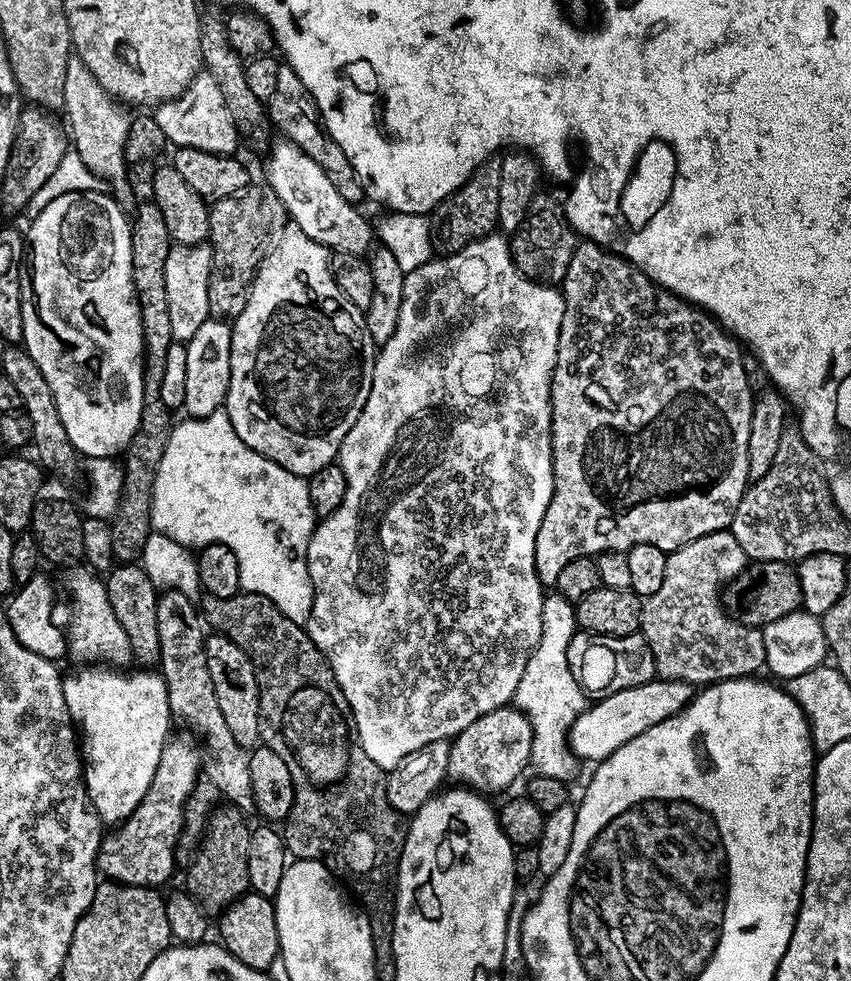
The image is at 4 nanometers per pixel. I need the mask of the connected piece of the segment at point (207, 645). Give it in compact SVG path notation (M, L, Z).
M212 634L204 641L204 653L208 659L210 682L218 698L218 710L234 734L234 742L245 750L252 750L260 744L260 691L256 681L256 667L250 662L242 646L234 643L229 636Z

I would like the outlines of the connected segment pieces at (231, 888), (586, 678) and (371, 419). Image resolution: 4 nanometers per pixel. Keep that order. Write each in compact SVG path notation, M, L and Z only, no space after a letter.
M231 806L217 807L208 819L208 826L196 850L196 856L187 865L186 891L205 913L219 914L249 891L246 854L250 850L250 828L249 825L244 825L244 816L241 809Z
M577 631L569 644L569 666L574 678L592 698L603 698L630 686L642 686L656 676L656 663L643 635L599 636L593 632Z
M500 234L483 236L481 240L470 242L470 246L466 246L462 250L437 255L404 277L401 308L398 310L398 326L394 330L394 334L390 334L390 338L377 351L376 365L370 386L370 398L366 398L366 406L362 406L362 414L358 414L358 422L354 422L354 426L350 426L350 434L346 434L340 447L338 462L346 474L346 498L342 498L342 506L338 506L338 510L334 510L334 514L323 517L317 523L308 543L308 573L312 583L312 612L306 621L306 631L308 637L314 642L314 646L318 646L318 650L326 658L342 694L346 694L346 702L352 711L356 739L359 740L362 750L366 750L366 754L370 754L370 758L379 768L391 770L394 766L398 766L398 762L402 762L402 758L406 758L406 754L414 754L414 750L418 750L430 742L454 738L459 732L466 730L466 726L470 726L470 722L474 722L474 718L482 718L482 714L490 714L490 710L505 707L513 699L515 691L518 690L518 682L526 669L527 660L538 646L539 639L542 638L543 602L546 592L534 566L534 542L538 538L538 526L542 526L542 518L546 514L546 506L550 506L550 498L554 490L552 371L556 365L563 313L563 291L559 287L542 284L540 281L532 280L531 277L524 275L516 267L516 262L512 257L511 243Z

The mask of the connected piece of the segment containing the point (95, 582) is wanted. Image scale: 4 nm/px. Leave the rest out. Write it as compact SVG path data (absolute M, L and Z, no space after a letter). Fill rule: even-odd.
M84 566L69 567L66 573L68 577L64 584L72 599L72 617L66 623L67 659L77 660L75 663L80 666L124 666L120 664L129 663L132 660L130 638L126 638L122 622L118 622L118 617L110 606L105 581Z

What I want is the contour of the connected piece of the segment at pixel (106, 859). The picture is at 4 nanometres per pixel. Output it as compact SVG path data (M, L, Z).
M176 738L169 739L168 743L164 745L162 750L162 758L158 758L158 770L154 770L154 782L150 782L150 790L146 790L146 794L142 798L142 802L137 806L127 818L124 819L124 823L113 827L112 832L103 837L100 842L100 853L96 855L96 866L101 877L107 878L109 881L117 884L137 884L143 888L159 889L160 884L164 884L172 876L172 868L177 867L176 863L176 843L180 837L180 827L184 821L184 807L186 806L186 798L190 798L190 790L194 790L194 782L198 779L202 772L202 752L198 747L197 741L192 740L176 740Z

